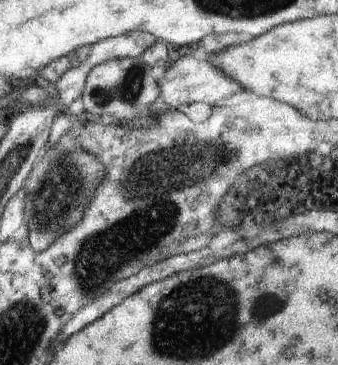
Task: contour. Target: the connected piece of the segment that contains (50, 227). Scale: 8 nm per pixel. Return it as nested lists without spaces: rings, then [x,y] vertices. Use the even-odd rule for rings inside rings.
[[[52,147],[43,152],[31,178],[25,184],[27,190],[27,214],[29,214],[29,238],[35,250],[47,250],[63,234],[71,232],[85,216],[97,186],[105,178],[105,166],[87,150],[77,147],[73,152],[61,154]]]

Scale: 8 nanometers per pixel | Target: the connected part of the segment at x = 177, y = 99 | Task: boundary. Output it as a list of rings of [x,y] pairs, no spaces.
[[[186,55],[166,67],[164,78],[157,80],[161,88],[159,100],[163,101],[172,110],[180,110],[186,104],[196,103],[199,106],[209,105],[212,107],[233,94],[241,92],[242,88],[231,78],[227,78],[221,70],[213,68],[210,61],[197,60],[194,55]]]

